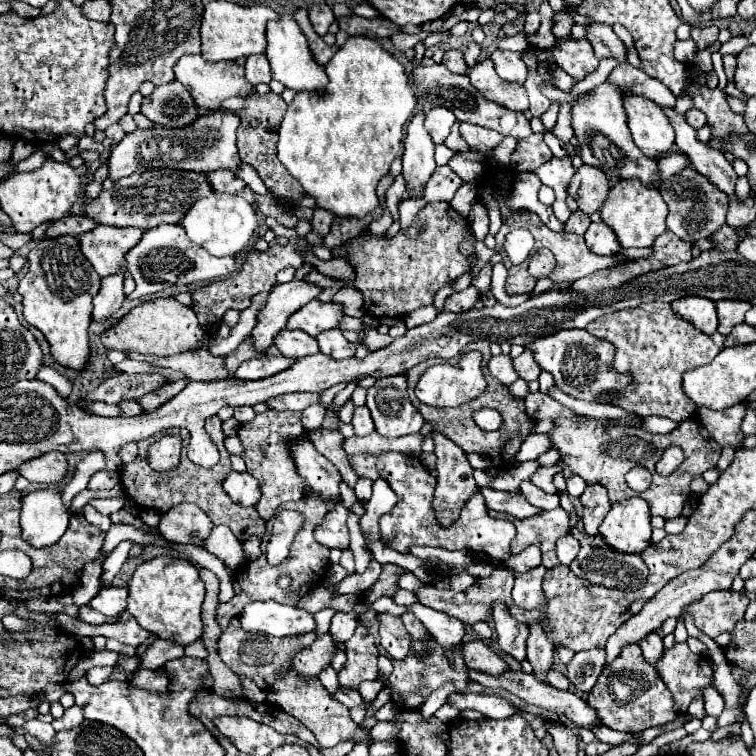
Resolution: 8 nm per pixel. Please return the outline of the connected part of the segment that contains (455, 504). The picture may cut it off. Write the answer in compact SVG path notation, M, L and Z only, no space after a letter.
M434 433L432 439L436 443L436 451L434 453L438 457L438 463L436 463L436 471L438 471L436 479L438 479L438 483L436 483L436 491L434 491L432 509L436 513L438 523L442 527L450 527L460 517L460 509L464 507L464 503L468 501L468 497L472 497L478 491L478 485L476 485L476 481L472 477L474 469L470 467L468 459L466 459L466 453L456 443L452 443L450 439L446 439L440 433Z

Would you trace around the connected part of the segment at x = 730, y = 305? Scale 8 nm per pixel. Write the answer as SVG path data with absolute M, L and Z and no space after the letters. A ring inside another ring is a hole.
M722 299L716 303L718 309L718 331L722 335L728 335L732 331L734 325L744 323L744 313L750 309L752 305L748 301L732 301L732 299Z

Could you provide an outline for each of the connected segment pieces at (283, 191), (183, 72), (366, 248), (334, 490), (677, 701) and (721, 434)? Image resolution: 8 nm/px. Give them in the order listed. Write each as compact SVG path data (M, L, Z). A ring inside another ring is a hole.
M252 93L246 97L246 103L240 111L236 111L236 115L240 117L240 125L238 125L238 155L244 163L250 163L260 179L264 181L264 185L268 187L270 193L274 193L276 197L286 197L292 199L294 203L300 201L306 193L302 189L302 185L294 179L288 177L288 171L280 165L280 161L276 159L276 137L278 137L278 125L286 113L286 103L280 95L276 93L266 93L266 95L258 95Z
M184 55L174 65L176 79L192 93L194 101L204 109L216 109L228 97L246 97L252 91L252 85L244 77L244 65L236 65L234 61L212 63L202 59L202 55Z
M432 201L420 213L412 227L394 237L374 237L362 231L352 241L332 249L334 257L346 259L354 273L354 287L364 297L364 311L374 317L406 317L418 307L430 305L434 293L448 281L458 279L468 269L468 259L458 251L462 239L476 241L470 225L446 201ZM424 225L426 231L418 231Z
M300 441L300 445L292 445L292 457L296 461L298 473L306 479L308 487L316 491L322 499L340 501L340 473L338 469L314 449L310 441Z
M686 643L664 649L656 671L674 697L674 711L686 713L692 699L702 697L702 689L714 683L712 667L704 655L694 655Z
M734 405L722 411L712 411L712 409L698 409L698 419L700 423L708 429L710 437L720 445L732 445L734 449L742 447L744 433L740 431L742 419L744 419L744 405Z

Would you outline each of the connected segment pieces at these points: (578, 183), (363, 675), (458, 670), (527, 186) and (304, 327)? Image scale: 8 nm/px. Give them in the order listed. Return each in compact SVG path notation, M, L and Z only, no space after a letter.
M582 165L568 185L568 195L576 199L580 211L584 211L586 215L592 215L602 207L608 195L608 189L610 189L608 177L600 169Z
M358 621L354 635L344 643L346 645L346 663L338 673L338 683L342 687L358 689L358 685L366 679L378 677L378 649L374 645L374 637L366 623Z
M404 613L402 621L404 621L404 625L406 625L410 637L412 637L412 641L416 641L416 637L428 637L428 645L432 645L432 653L426 655L426 657L420 657L420 659L412 657L412 653L408 657L404 657L404 659L390 659L392 665L394 665L394 669L392 669L392 675L386 681L386 687L392 693L392 703L396 703L402 709L416 709L416 707L420 707L426 701L426 697L434 689L438 689L438 687L442 687L444 683L450 683L450 681L456 685L456 691L462 693L468 687L468 677L466 677L468 669L466 669L466 665L464 665L464 661L460 657L460 647L456 647L452 653L446 653L432 639L432 635L428 633L428 629L424 629L424 625L412 613Z
M518 173L512 185L512 195L506 201L506 207L512 211L518 209L526 209L526 211L534 211L552 231L564 231L564 225L554 217L552 207L542 205L538 201L538 189L540 189L540 181L536 179L536 175L532 173Z
M310 301L308 305L300 307L294 315L290 315L286 327L288 329L300 329L308 335L316 337L320 331L326 329L338 329L338 321L344 317L342 305L336 303L322 303L322 301Z

